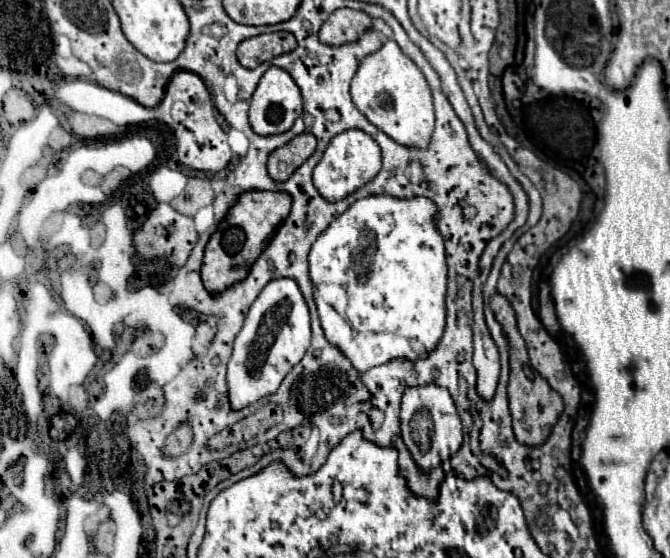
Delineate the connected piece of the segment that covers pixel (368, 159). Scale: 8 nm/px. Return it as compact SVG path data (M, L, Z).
M351 128L331 138L319 164L313 170L313 184L327 200L341 200L361 184L369 182L381 170L381 148L363 130Z

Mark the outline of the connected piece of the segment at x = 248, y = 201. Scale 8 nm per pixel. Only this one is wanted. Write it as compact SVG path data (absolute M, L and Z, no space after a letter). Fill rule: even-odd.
M247 190L243 192L237 202L229 208L227 216L221 220L219 228L211 234L205 246L205 258L201 268L203 284L209 292L221 292L231 284L243 280L269 244L273 234L277 232L281 218L285 220L291 208L291 196L287 192L267 192L267 190Z

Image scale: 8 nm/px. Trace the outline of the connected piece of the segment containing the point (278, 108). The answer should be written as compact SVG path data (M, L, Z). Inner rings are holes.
M271 66L261 76L257 90L251 96L251 108L249 108L251 128L263 136L279 134L279 132L289 130L293 126L293 120L297 120L297 116L301 116L301 112L303 112L303 98L301 98L301 90L299 90L297 82L283 68Z

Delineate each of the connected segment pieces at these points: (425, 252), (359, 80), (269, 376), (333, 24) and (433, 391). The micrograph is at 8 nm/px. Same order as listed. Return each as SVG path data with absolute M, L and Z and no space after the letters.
M371 194L361 200L355 200L341 216L337 216L325 232L319 234L315 240L311 252L309 252L309 276L313 280L313 294L317 302L317 312L321 318L321 326L325 330L325 336L331 344L337 344L345 356L353 362L353 366L359 372L365 372L367 368L385 364L397 356L407 356L407 358L421 358L427 356L437 342L443 336L445 328L445 292L447 292L447 264L445 264L445 242L443 236L437 230L437 214L439 208L433 200L427 196L413 196L413 198L395 198L389 194Z
M395 40L385 42L377 52L367 54L361 60L351 82L351 100L371 124L375 124L399 144L419 148L425 148L429 144L435 124L431 90L423 72L397 46Z
M293 278L271 280L247 312L245 324L235 338L233 356L229 360L227 382L231 408L239 410L247 404L273 394L283 382L285 374L301 360L311 342L309 306Z
M339 8L331 12L331 16L323 22L319 30L319 40L323 44L345 44L349 40L357 40L357 36L371 26L371 16L361 10Z
M437 384L411 386L401 400L401 436L421 470L433 470L443 460L451 458L461 446L461 418L447 388Z

